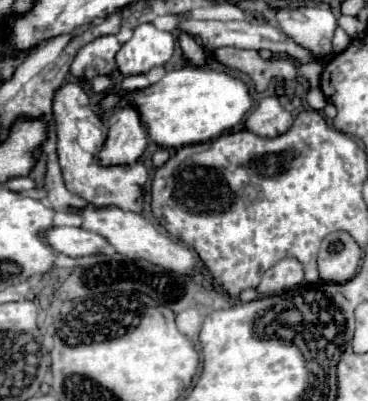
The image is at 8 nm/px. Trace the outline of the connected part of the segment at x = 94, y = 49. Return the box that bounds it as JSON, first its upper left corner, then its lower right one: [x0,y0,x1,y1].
[71,35,121,79]

